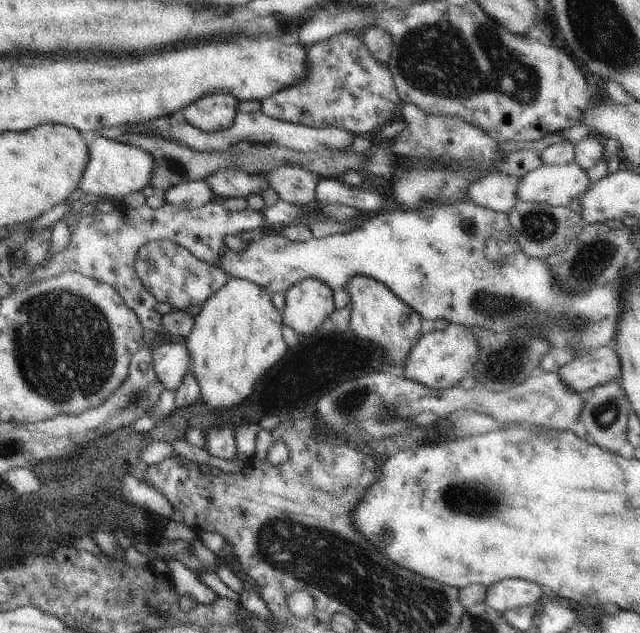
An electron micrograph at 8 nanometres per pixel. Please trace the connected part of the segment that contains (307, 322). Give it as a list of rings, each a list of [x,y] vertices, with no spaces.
[[[304,279],[285,293],[283,324],[299,335],[312,335],[335,311],[334,290],[318,279]]]

